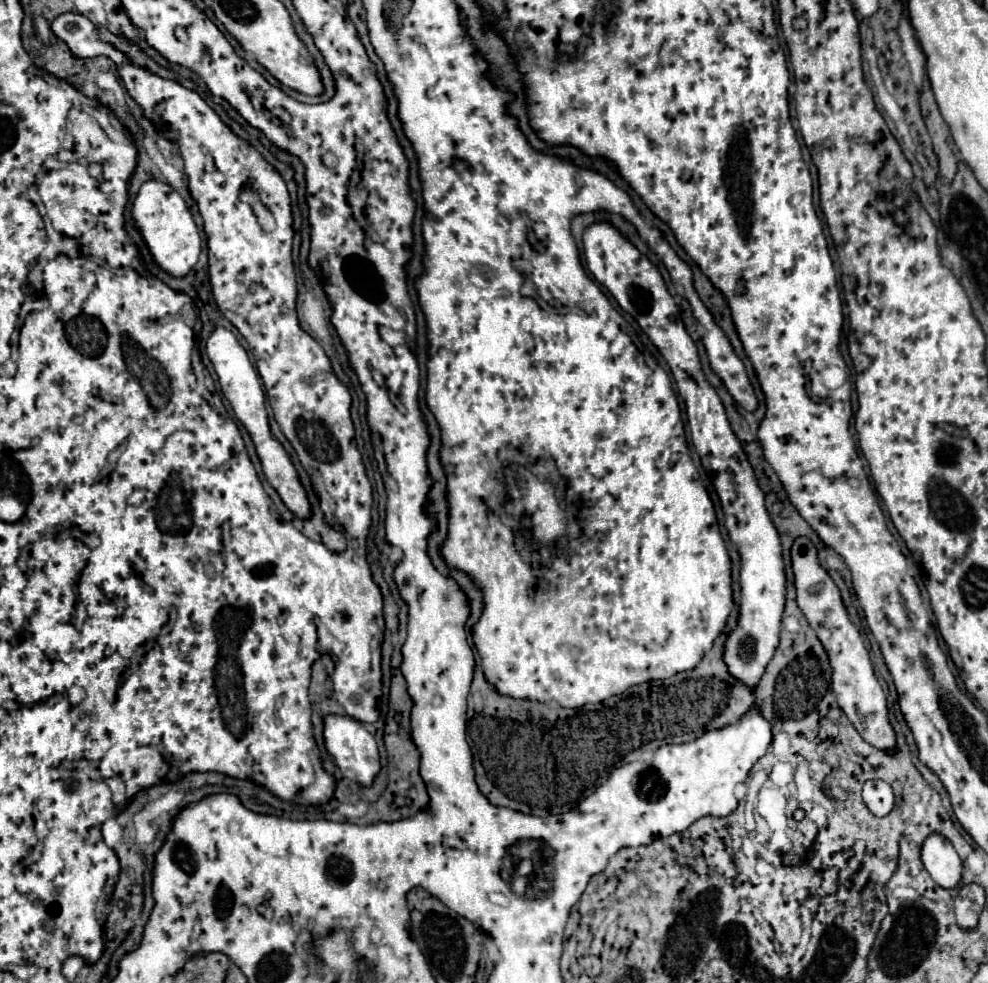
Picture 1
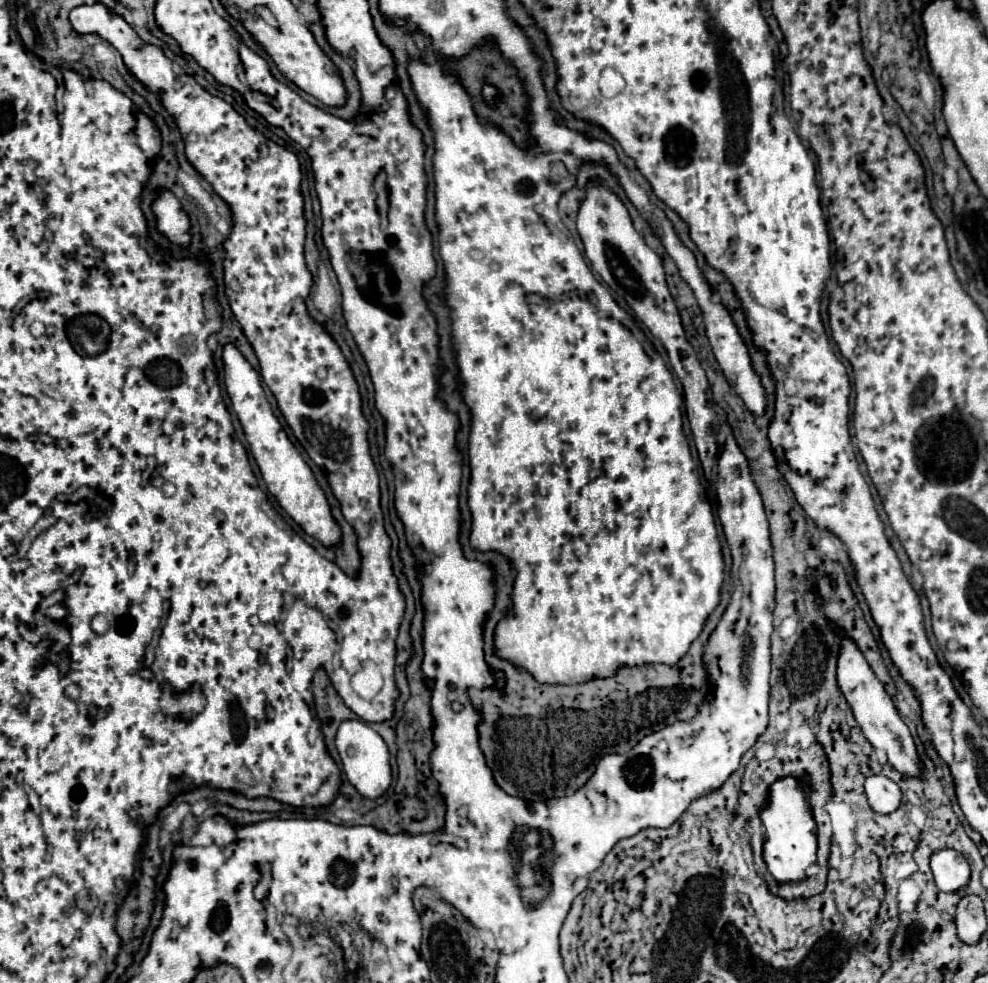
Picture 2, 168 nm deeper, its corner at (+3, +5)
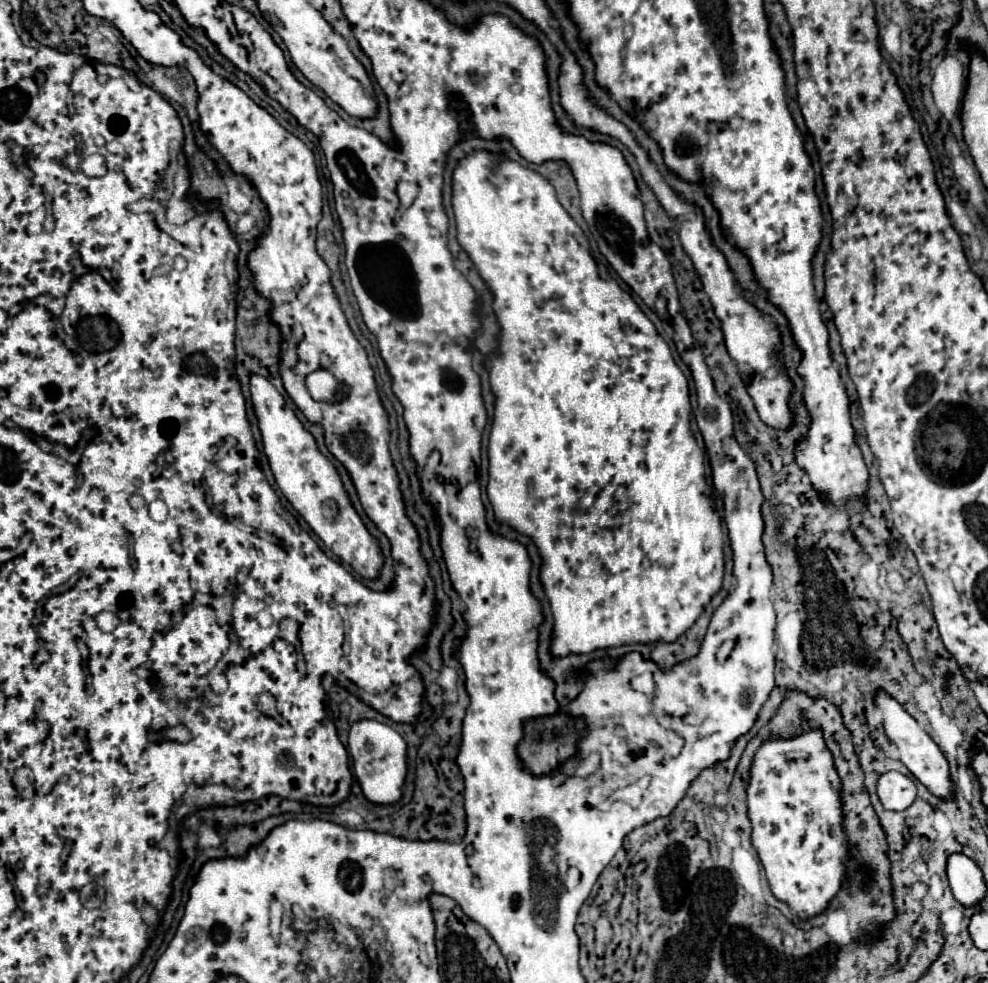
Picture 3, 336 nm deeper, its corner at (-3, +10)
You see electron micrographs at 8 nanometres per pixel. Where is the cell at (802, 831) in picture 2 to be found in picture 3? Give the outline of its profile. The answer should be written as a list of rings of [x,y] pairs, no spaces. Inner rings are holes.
[[[802,718],[796,734],[764,740],[752,760],[746,804],[748,818],[752,822],[752,846],[760,856],[776,900],[788,904],[802,920],[822,914],[846,884],[846,860],[850,858],[850,852],[846,852],[846,832],[842,832],[842,782],[822,730]]]

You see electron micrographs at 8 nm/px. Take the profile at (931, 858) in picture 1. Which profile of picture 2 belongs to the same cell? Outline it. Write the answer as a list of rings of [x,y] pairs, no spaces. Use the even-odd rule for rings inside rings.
[[[942,849],[932,853],[930,869],[934,873],[938,889],[946,893],[962,889],[970,879],[970,867],[964,861],[964,855],[956,853],[954,849]]]

